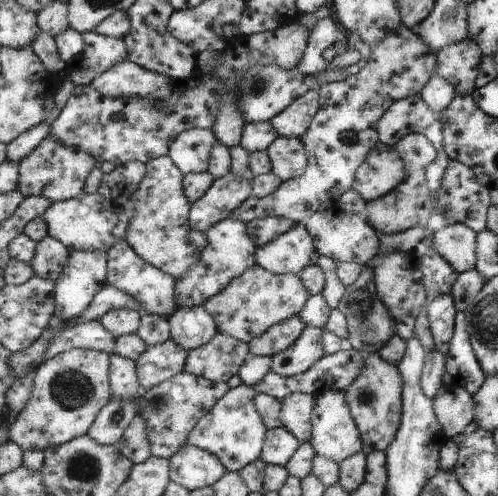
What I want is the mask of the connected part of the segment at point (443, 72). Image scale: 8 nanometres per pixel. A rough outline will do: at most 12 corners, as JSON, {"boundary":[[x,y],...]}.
{"boundary":[[468,38],[436,54],[437,73],[456,92],[471,92],[482,52]]}

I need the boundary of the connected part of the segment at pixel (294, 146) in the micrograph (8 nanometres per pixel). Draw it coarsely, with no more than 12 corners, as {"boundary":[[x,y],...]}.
{"boundary":[[278,137],[267,152],[280,181],[305,175],[300,139]]}

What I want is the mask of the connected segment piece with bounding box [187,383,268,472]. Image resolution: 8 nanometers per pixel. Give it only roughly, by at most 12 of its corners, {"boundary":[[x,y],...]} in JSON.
{"boundary":[[231,389],[187,444],[229,471],[261,459],[268,430],[257,394]]}

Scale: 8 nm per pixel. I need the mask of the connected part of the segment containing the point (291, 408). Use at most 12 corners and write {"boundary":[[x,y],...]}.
{"boundary":[[287,395],[281,402],[282,427],[301,443],[311,440],[316,396]]}

